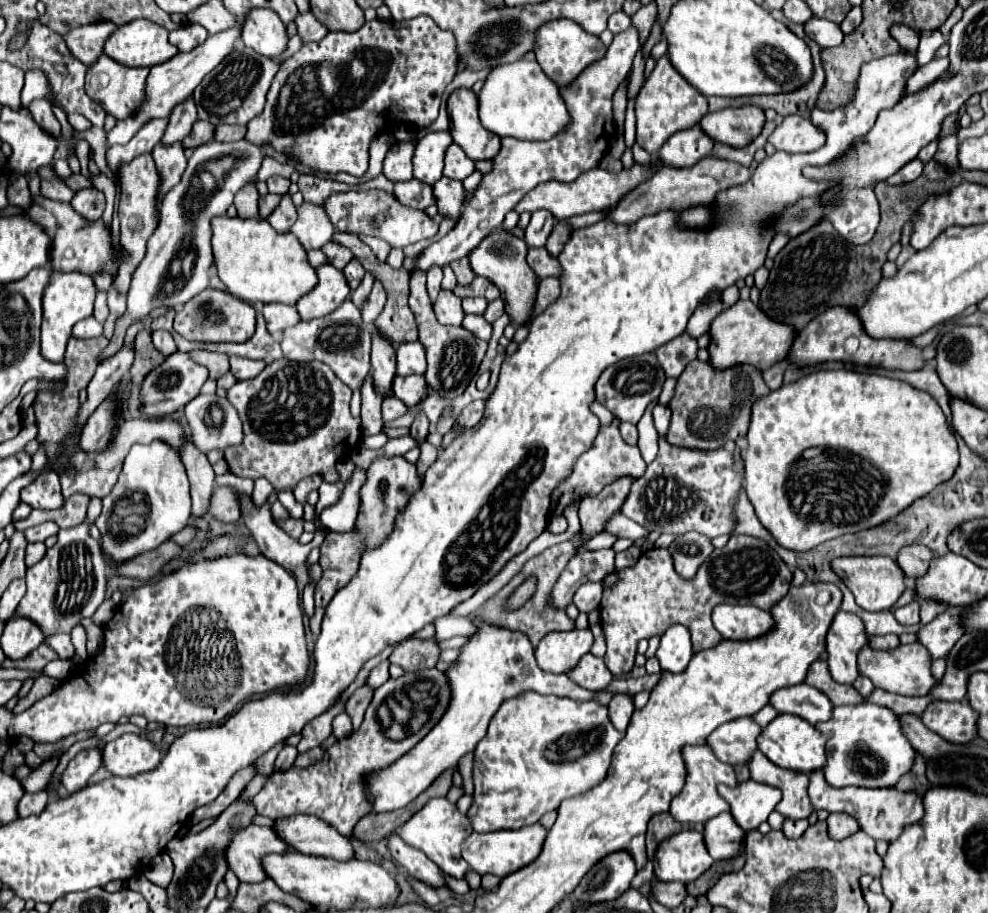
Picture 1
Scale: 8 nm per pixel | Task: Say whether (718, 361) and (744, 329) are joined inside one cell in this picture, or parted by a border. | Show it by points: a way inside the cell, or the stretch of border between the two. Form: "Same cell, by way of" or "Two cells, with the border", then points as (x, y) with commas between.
Same cell, by way of (728, 340)

